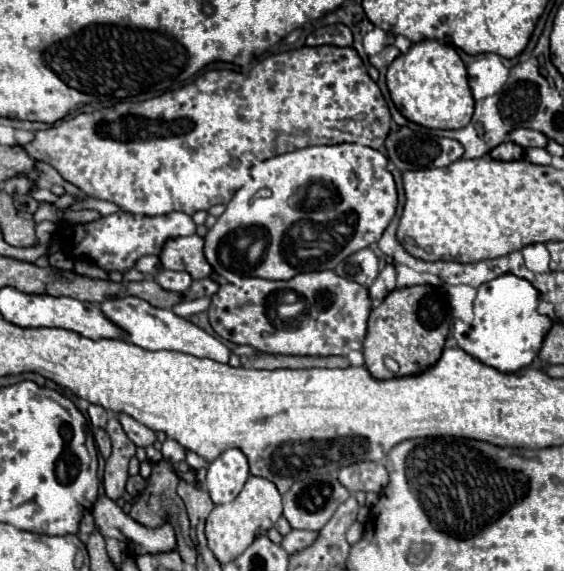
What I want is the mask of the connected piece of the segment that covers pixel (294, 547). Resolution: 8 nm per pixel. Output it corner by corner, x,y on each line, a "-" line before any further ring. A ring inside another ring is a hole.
292,529
288,535
282,537
282,547
292,555
292,553
298,553
302,551
304,547
312,545
316,539
316,533
314,531
298,531
298,529

